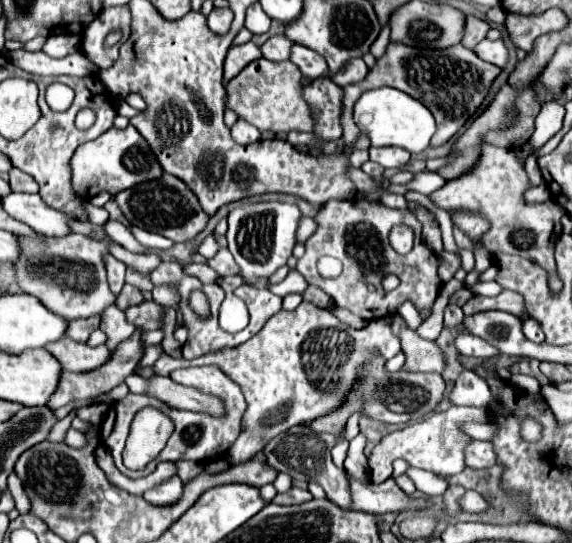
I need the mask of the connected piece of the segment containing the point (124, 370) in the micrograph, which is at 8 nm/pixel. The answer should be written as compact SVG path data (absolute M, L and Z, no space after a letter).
M135 332L129 340L121 342L121 344L111 352L111 358L109 358L103 366L99 366L99 368L95 368L95 370L91 370L91 372L65 372L65 370L63 370L63 372L61 372L61 378L59 378L59 384L57 384L57 390L55 390L53 396L49 398L47 406L49 406L51 410L57 410L57 408L65 406L65 404L71 402L71 400L97 398L99 394L109 392L111 388L119 386L119 384L133 372L135 364L137 364L137 362L141 360L141 356L143 356L143 348L141 348L141 344L139 344L139 336L141 336L141 332Z

